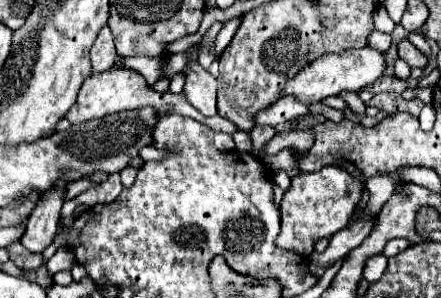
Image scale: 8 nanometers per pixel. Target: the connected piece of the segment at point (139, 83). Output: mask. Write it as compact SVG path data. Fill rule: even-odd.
M115 66L113 70L107 70L107 72L101 72L101 74L91 74L81 90L79 90L79 96L77 96L77 102L75 106L65 114L65 118L71 122L71 124L79 124L79 122L85 122L85 120L91 120L91 118L101 118L101 116L107 116L107 114L115 114L115 112L123 112L123 110L135 110L135 108L143 108L143 106L153 106L157 110L163 110L163 113L176 113L182 116L191 117L202 124L205 124L215 130L215 132L223 132L223 134L229 134L233 136L237 132L237 126L231 126L229 120L223 120L221 116L205 117L199 114L197 110L185 100L185 95L181 94L161 94L161 92L155 92L147 82L145 78L139 74L139 72L133 72L133 70L127 70L127 68L119 68Z

